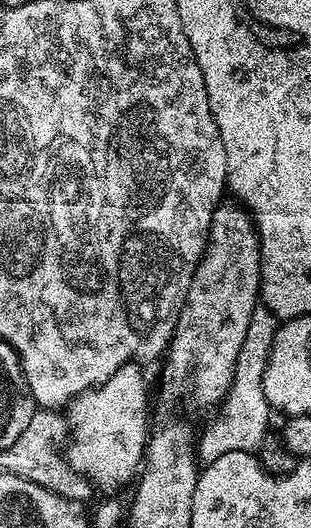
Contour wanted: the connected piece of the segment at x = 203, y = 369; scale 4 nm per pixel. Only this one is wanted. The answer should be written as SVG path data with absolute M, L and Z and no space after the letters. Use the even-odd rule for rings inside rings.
M223 201L212 213L210 240L206 243L206 252L202 255L200 265L192 277L192 285L188 285L188 297L180 309L174 336L161 364L164 398L188 398L198 407L213 408L221 404L232 385L236 357L240 357L240 345L244 345L244 336L248 334L248 321L252 321L252 313L260 305L261 290L262 262L258 228L255 227L253 218L245 207L234 201Z

